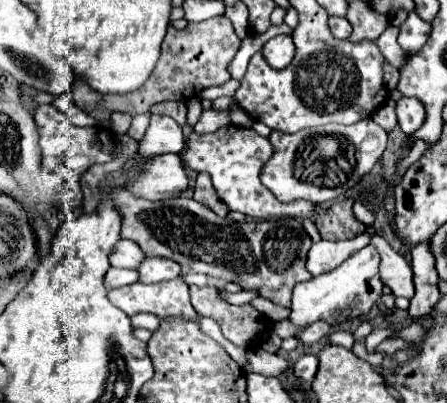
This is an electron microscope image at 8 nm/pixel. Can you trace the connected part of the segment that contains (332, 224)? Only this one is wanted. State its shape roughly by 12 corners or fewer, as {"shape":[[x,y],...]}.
{"shape":[[355,199],[335,201],[315,217],[321,239],[351,239],[367,227]]}

